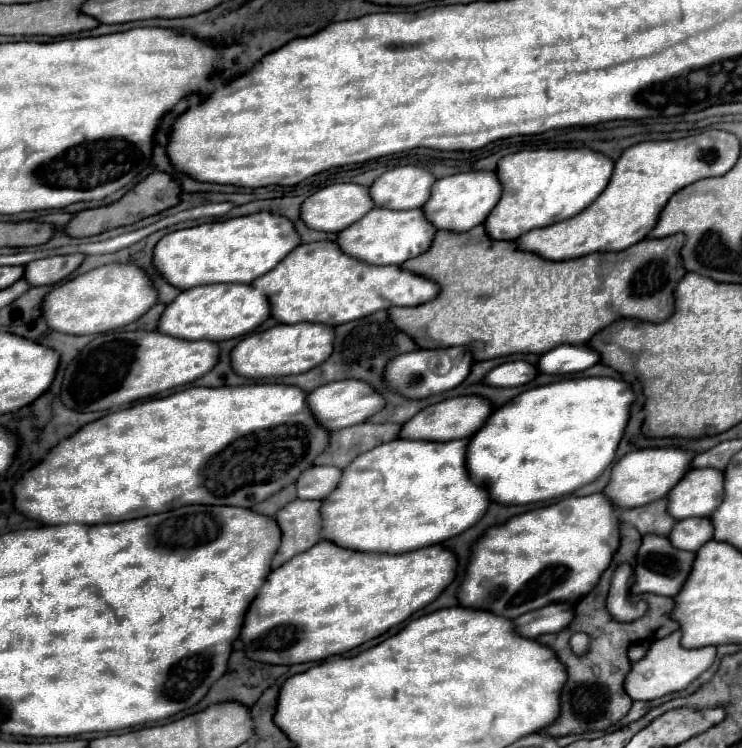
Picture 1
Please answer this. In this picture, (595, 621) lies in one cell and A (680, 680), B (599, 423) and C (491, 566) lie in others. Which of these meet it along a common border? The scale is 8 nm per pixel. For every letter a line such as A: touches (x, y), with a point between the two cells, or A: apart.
A: touches (625, 680)
B: apart
C: touches (595, 586)

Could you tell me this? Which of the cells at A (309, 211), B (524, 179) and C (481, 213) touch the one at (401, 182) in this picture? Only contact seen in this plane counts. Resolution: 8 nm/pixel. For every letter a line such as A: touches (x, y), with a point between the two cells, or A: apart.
A: touches (370, 197)
B: apart
C: touches (428, 194)

